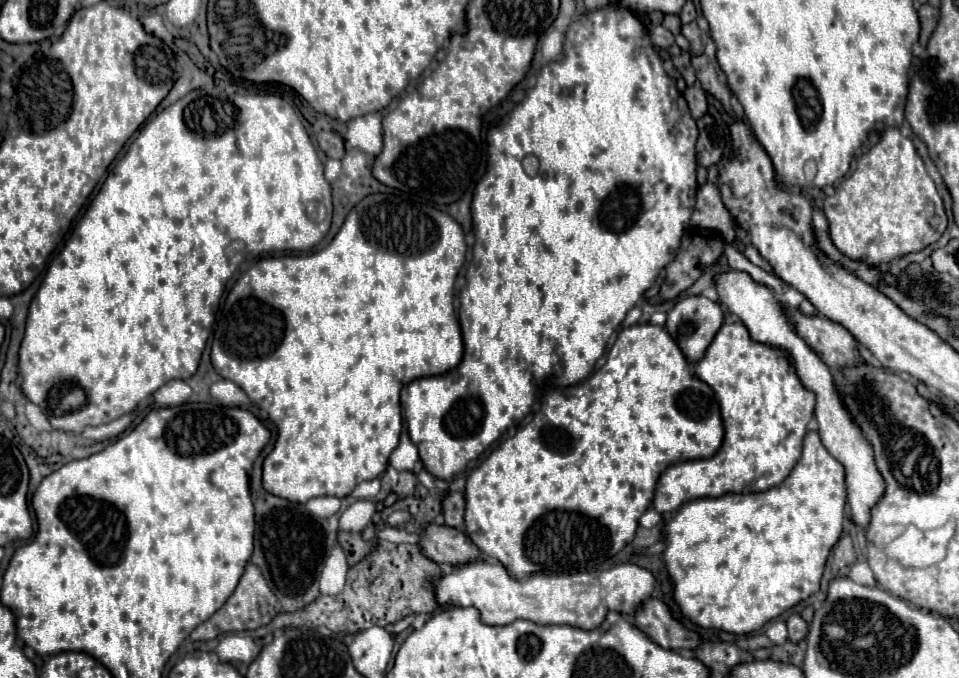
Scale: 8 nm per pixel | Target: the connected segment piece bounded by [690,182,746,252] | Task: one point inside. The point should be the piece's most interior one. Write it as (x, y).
(710, 212)

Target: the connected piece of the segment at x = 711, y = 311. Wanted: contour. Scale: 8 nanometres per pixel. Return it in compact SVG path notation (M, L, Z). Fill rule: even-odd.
M684 296L670 310L666 330L678 342L688 362L696 364L722 326L722 320L724 314L720 304L704 296Z

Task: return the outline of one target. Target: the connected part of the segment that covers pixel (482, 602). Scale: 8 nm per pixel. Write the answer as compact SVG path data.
M476 560L456 566L456 572L432 578L430 584L440 606L472 606L480 612L480 620L490 626L504 626L524 618L540 624L570 624L592 630L604 622L610 610L632 616L632 608L652 594L654 576L636 564L620 564L596 574L532 574L526 580L514 580L500 562Z

